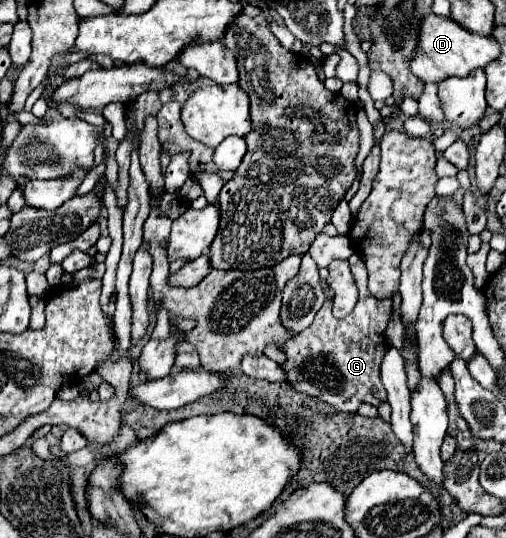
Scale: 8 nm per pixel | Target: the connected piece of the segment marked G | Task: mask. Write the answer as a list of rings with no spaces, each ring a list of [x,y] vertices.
[[[353,254],[349,258],[349,266],[359,288],[359,302],[353,312],[347,318],[337,320],[331,314],[331,304],[325,300],[313,324],[303,330],[301,336],[289,340],[283,348],[289,358],[289,362],[283,364],[287,382],[297,388],[297,392],[321,398],[341,412],[357,412],[361,402],[377,406],[381,400],[385,400],[379,366],[383,354],[389,348],[385,340],[385,328],[391,318],[391,300],[377,300],[367,288],[365,260],[359,254]]]

